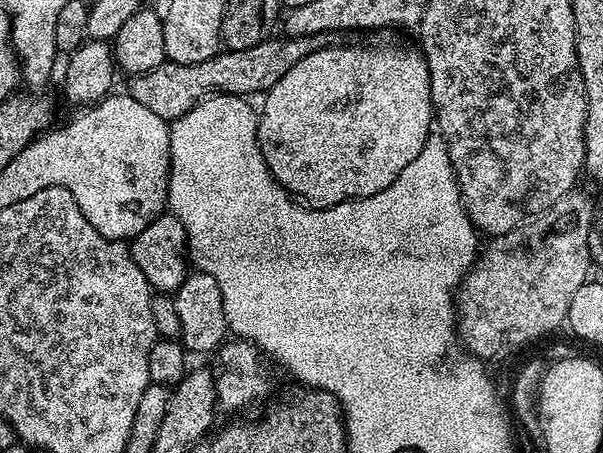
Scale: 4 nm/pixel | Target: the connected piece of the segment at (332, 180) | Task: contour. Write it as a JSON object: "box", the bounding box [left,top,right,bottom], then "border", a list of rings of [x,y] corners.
{"box":[257,42,435,208],"border":[[[341,42],[331,48],[315,50],[315,54],[307,54],[307,58],[295,62],[295,66],[291,66],[291,70],[287,70],[287,74],[283,74],[283,78],[279,78],[279,82],[275,82],[275,86],[271,86],[268,92],[264,93],[263,100],[265,105],[260,105],[257,117],[257,141],[269,172],[286,188],[290,196],[304,202],[310,208],[330,208],[339,202],[358,200],[387,190],[387,186],[395,182],[403,166],[408,166],[410,162],[415,162],[415,158],[419,158],[435,124],[427,62],[416,47],[400,48],[397,44],[353,45]]]}

